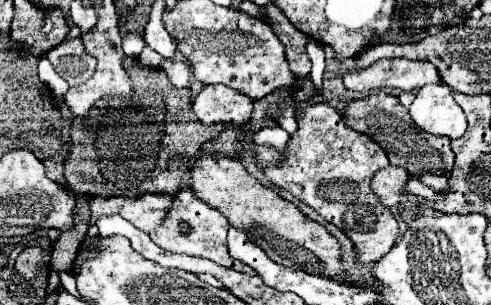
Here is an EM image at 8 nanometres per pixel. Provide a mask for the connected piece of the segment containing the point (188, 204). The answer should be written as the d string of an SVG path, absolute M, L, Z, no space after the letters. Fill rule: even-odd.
M181 186L177 194L173 196L165 196L165 194L145 194L141 198L99 198L99 196L90 196L90 224L95 224L95 218L99 214L121 214L125 220L129 220L131 224L135 224L139 230L147 232L153 242L157 242L161 248L169 250L169 252L181 252L181 254L193 254L193 256L201 256L201 258L209 258L221 266L245 272L245 274L255 274L251 270L251 266L235 260L229 256L227 250L227 230L229 230L229 222L227 218L217 212L215 208L207 206L203 200L199 200L193 190L189 186ZM185 220L189 222L191 230L183 232L179 228L179 222Z

